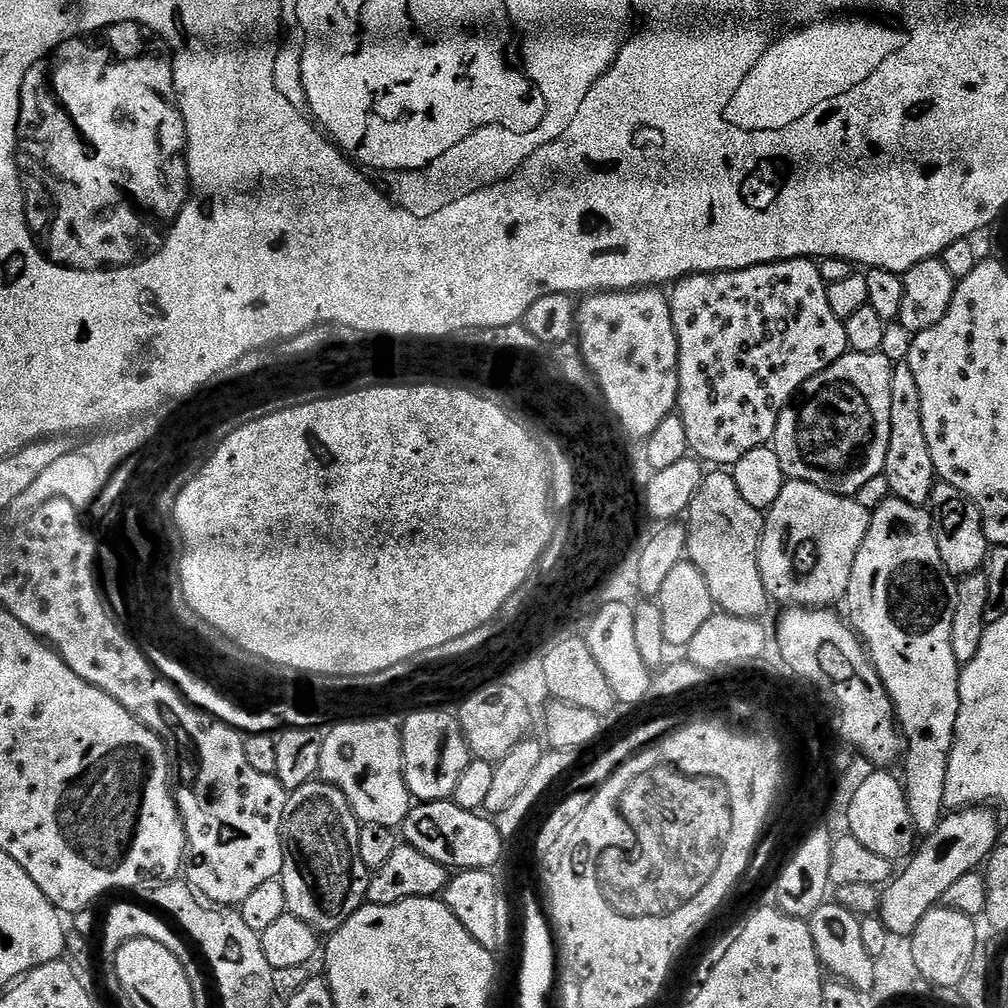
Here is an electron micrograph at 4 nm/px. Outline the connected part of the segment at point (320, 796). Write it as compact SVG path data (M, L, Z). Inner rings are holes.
M311 780L306 782L306 786L298 786L298 790L288 794L284 811L284 865L278 879L282 882L282 890L286 890L288 911L302 918L302 922L315 928L317 933L337 932L366 903L370 869L363 864L359 855L360 828L361 823L346 794L325 780Z

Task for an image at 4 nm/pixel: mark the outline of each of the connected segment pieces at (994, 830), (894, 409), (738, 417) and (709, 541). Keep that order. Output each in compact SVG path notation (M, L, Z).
M973 806L952 810L941 819L928 840L917 847L914 855L903 865L904 873L897 875L883 889L879 918L893 937L911 937L913 930L926 918L929 910L943 901L946 890L962 878L962 874L977 871L996 851L1000 840L1000 820L988 806Z
M907 362L893 367L890 380L890 450L886 450L884 475L890 482L892 496L902 502L927 505L932 499L932 487L938 483L934 458L926 446L926 430L922 426L922 397L918 394L918 381Z
M815 259L770 262L733 272L703 272L671 285L680 379L676 406L686 426L688 451L695 459L712 464L708 466L731 466L742 454L771 445L782 410L796 399L804 383L849 351L844 321L830 310L827 289Z
M712 470L705 475L702 486L694 494L686 513L688 529L687 559L706 578L706 586L710 590L713 605L719 611L729 612L738 618L754 620L763 617L763 612L770 605L770 597L766 586L762 586L760 573L760 537L764 535L764 516L761 509L750 506L742 493L738 491L738 482L734 482L731 471Z

